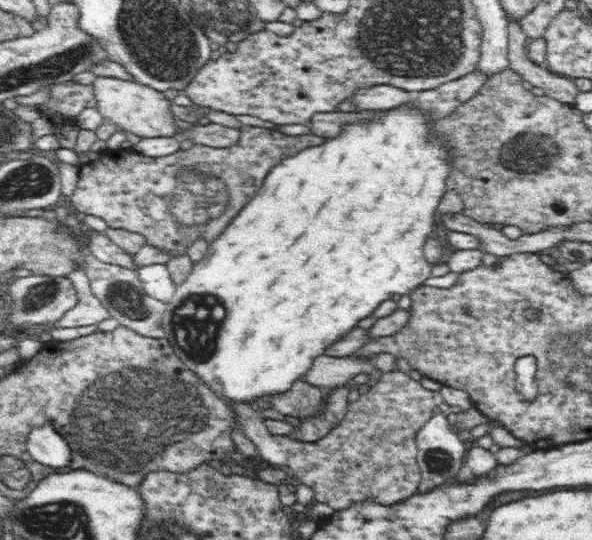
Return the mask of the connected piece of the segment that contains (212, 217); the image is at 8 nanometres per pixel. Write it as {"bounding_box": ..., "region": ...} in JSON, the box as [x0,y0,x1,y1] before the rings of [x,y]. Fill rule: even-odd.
{"bounding_box":[70,126,328,257],"region":[[[242,126],[239,129],[239,141],[233,146],[227,148],[212,148],[206,145],[200,145],[196,143],[188,150],[180,150],[165,156],[145,156],[139,154],[136,151],[132,151],[128,146],[122,146],[118,150],[111,150],[110,148],[104,149],[101,152],[101,158],[98,160],[91,161],[87,164],[81,165],[80,168],[80,179],[78,180],[76,189],[70,196],[72,205],[76,207],[77,213],[82,217],[84,215],[96,215],[96,217],[102,217],[106,221],[108,227],[114,227],[114,229],[124,229],[130,232],[138,233],[146,238],[147,245],[160,248],[170,254],[170,257],[184,256],[192,250],[192,243],[203,238],[206,242],[210,243],[216,240],[220,234],[227,229],[227,225],[231,223],[232,218],[238,215],[238,212],[244,207],[244,205],[250,200],[251,197],[255,196],[255,193],[262,187],[264,178],[267,173],[276,165],[278,165],[284,158],[292,157],[293,154],[300,153],[303,149],[311,148],[312,146],[322,145],[328,138],[318,137],[317,135],[299,135],[299,136],[287,136],[278,132],[277,129],[268,129],[264,127],[255,126]]]}

